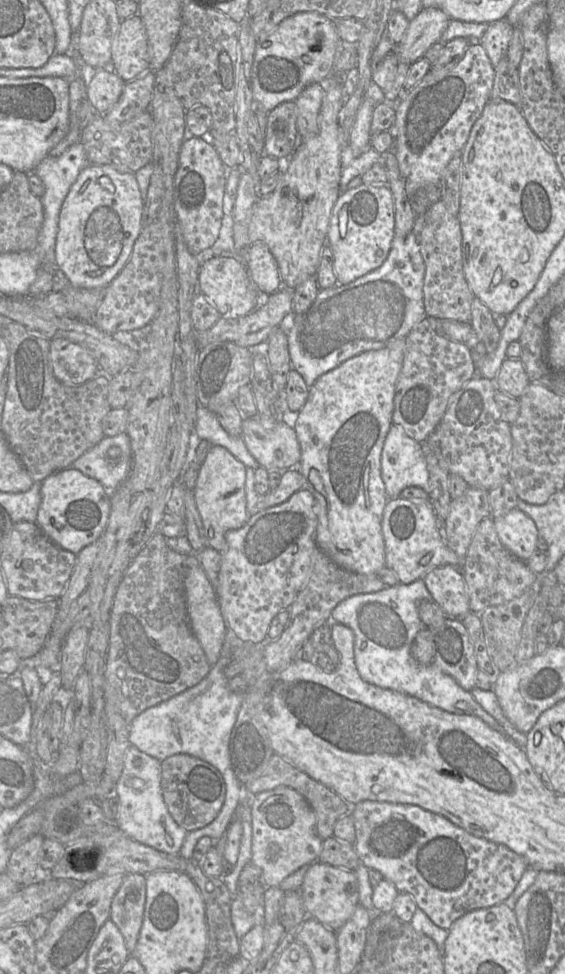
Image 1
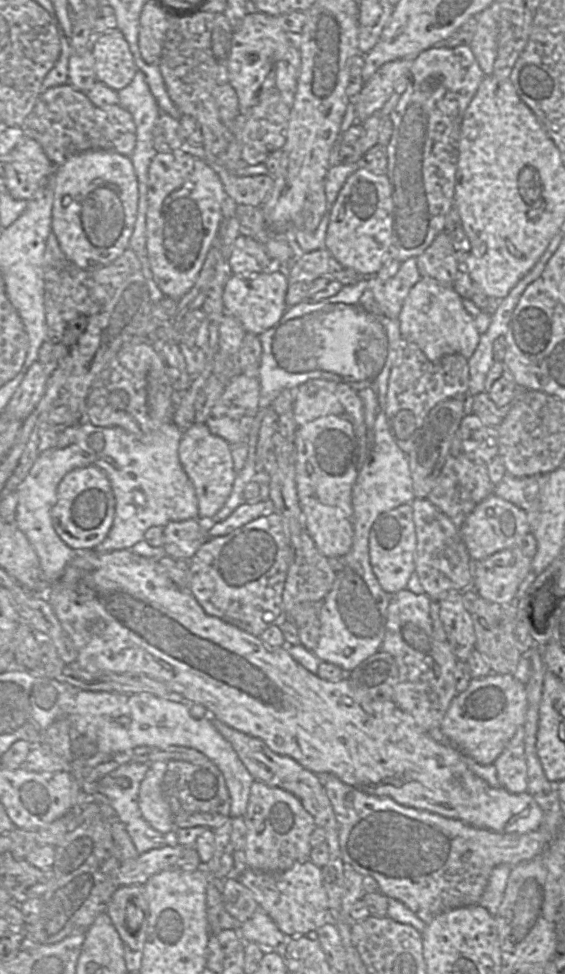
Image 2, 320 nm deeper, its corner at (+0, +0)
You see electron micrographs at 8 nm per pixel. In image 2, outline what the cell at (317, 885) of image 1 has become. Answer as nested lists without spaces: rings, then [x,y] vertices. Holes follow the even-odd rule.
[[[310,860],[296,864],[285,871],[246,868],[237,878],[252,892],[258,905],[287,936],[305,935],[331,921],[329,900],[323,885],[321,868]]]

